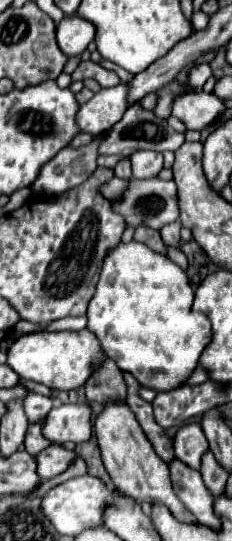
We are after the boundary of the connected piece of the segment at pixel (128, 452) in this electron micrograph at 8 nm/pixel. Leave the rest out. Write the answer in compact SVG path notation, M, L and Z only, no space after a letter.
M106 405L94 423L98 445L102 451L102 461L112 479L112 489L116 489L116 493L122 497L134 499L142 507L152 507L154 503L162 503L180 523L196 525L198 523L196 517L192 517L192 513L184 507L184 503L176 497L172 489L168 465L164 465L164 461L156 457L152 445L148 445L148 439L144 439L144 431L134 419L136 417L130 413L126 405Z

